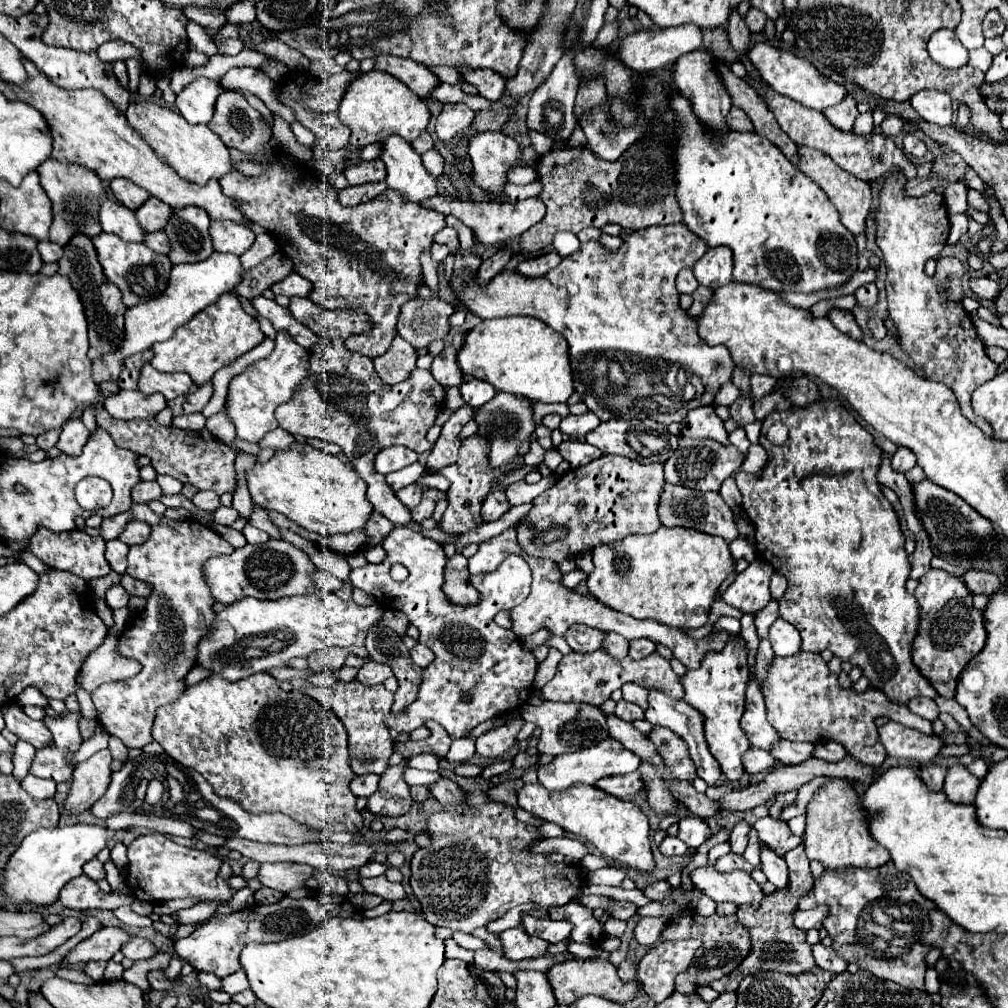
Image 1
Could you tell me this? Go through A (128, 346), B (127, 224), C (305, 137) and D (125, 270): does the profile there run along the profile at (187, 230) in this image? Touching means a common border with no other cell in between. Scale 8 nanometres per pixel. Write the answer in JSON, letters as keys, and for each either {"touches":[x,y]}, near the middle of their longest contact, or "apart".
{"A":{"touches":[194,262]},"B":"apart","C":"apart","D":{"touches":[169,259]}}

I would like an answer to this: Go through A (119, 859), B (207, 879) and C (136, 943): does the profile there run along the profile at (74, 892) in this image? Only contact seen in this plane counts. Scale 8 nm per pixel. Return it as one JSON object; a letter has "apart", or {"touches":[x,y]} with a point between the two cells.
{"A":"apart","B":{"touches":[131,894]},"C":"apart"}

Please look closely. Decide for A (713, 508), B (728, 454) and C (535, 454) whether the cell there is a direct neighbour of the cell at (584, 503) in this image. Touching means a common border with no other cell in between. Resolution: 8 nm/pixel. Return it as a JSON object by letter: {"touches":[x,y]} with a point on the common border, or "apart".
{"A":{"touches":[659,503]},"B":{"touches":[663,473]},"C":"apart"}

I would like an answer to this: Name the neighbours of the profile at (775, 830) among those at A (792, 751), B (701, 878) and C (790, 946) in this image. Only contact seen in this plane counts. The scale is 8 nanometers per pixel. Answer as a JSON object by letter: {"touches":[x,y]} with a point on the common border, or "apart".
{"A":"apart","B":"apart","C":{"touches":[791,849]}}

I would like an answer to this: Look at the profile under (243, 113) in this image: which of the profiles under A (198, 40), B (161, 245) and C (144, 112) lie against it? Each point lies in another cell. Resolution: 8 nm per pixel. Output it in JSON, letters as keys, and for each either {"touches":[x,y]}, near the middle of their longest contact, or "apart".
{"A":"apart","B":"apart","C":{"touches":[218,135]}}

